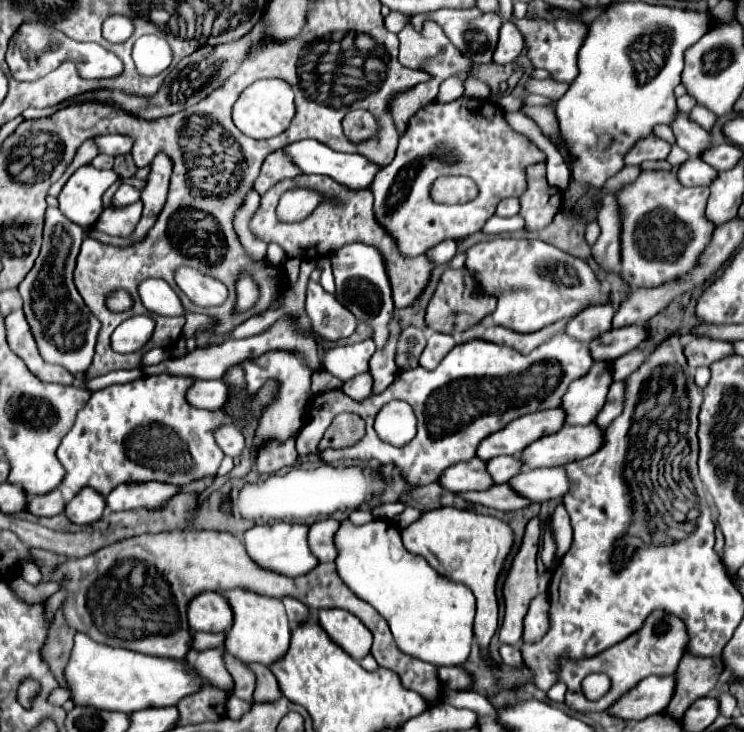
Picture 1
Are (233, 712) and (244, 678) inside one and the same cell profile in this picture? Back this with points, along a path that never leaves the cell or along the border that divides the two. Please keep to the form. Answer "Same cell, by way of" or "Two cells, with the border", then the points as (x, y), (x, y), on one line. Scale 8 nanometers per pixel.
Two cells, with the border (231, 694), (237, 696), (237, 698), (241, 698), (241, 700), (254, 701)

